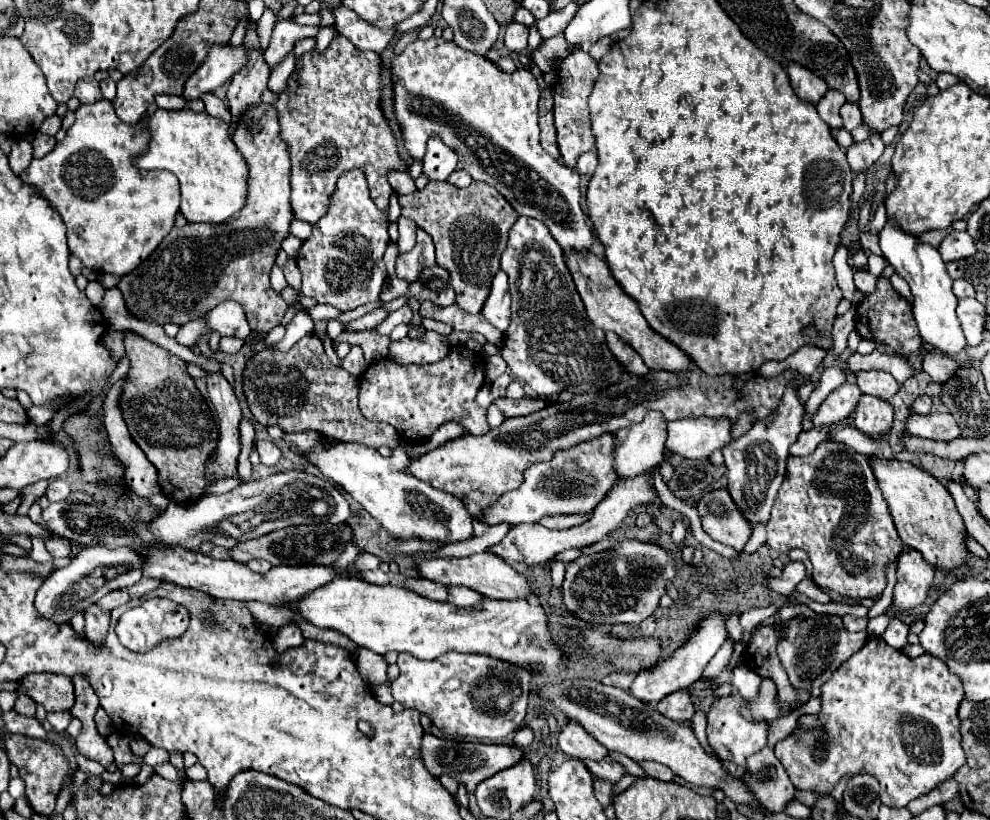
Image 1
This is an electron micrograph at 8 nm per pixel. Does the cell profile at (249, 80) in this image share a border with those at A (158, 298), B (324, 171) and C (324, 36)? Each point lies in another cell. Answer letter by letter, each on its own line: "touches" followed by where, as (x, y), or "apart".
A: touches (245, 111)
B: touches (262, 94)
C: apart

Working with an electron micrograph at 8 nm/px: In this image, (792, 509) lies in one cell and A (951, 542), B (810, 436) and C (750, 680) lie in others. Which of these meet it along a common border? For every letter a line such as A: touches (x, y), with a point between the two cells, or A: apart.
A: touches (886, 503)
B: touches (810, 452)
C: apart

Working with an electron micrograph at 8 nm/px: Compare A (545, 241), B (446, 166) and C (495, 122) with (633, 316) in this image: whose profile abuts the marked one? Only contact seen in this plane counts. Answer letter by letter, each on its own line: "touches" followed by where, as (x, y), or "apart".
A: touches (580, 295)
B: apart
C: touches (577, 251)

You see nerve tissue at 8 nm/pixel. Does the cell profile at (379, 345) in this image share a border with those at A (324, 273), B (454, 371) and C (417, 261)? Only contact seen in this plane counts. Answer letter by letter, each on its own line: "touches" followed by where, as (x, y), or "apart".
A: apart
B: touches (377, 361)
C: apart

